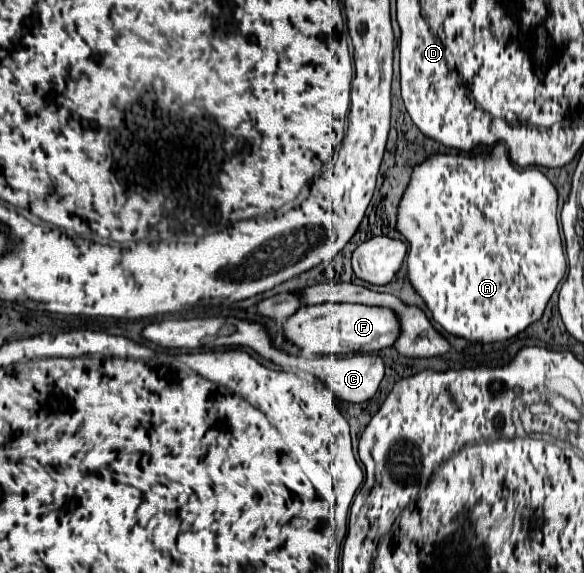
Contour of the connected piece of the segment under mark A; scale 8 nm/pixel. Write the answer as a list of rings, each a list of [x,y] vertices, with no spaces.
[[[497,145],[491,151],[491,157],[465,157],[465,155],[433,155],[425,163],[417,165],[413,169],[411,183],[401,199],[399,215],[397,215],[397,229],[409,243],[407,253],[407,265],[409,265],[409,281],[417,289],[417,293],[425,299],[427,307],[433,313],[433,319],[447,331],[459,337],[465,337],[467,341],[479,341],[479,343],[495,343],[505,341],[523,329],[527,329],[531,323],[541,319],[547,301],[551,299],[555,287],[563,279],[565,273],[565,253],[563,243],[557,227],[557,191],[551,185],[551,181],[539,171],[539,169],[521,169],[517,171],[515,165],[511,165],[509,155],[505,153],[503,145]]]

